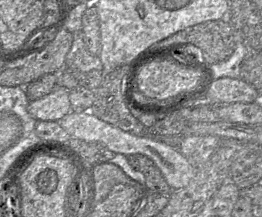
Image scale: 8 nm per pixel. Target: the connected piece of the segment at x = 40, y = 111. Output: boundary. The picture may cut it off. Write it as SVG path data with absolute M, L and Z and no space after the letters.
M59 87L40 99L29 101L28 113L37 121L57 121L75 112L71 111L69 91Z

